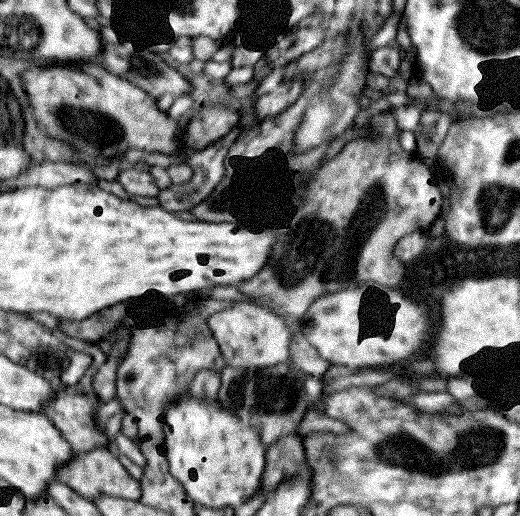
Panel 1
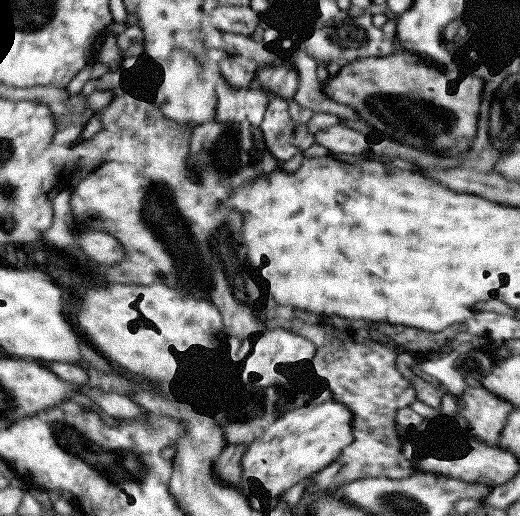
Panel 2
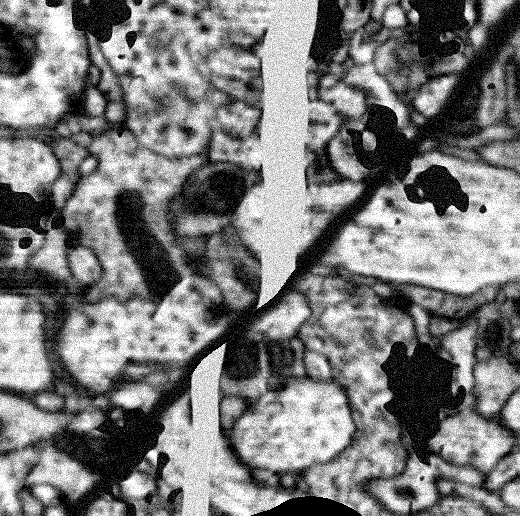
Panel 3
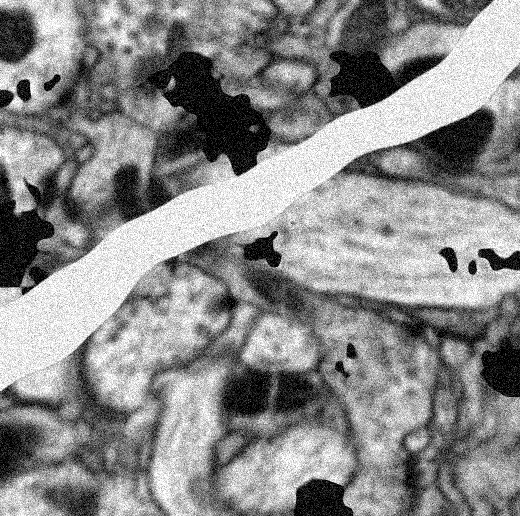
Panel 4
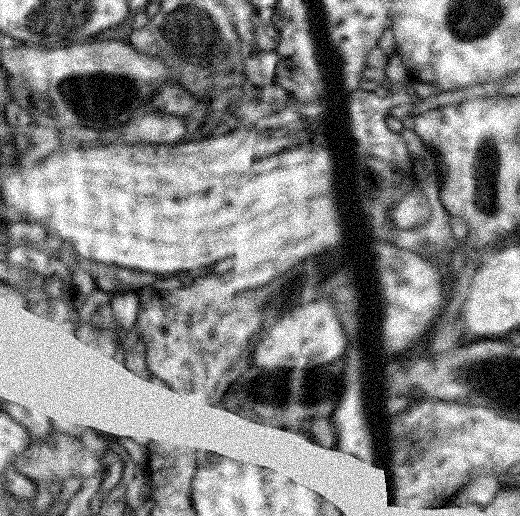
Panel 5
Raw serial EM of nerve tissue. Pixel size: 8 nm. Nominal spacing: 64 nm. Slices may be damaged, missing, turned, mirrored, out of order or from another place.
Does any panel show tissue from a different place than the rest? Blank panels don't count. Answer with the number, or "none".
none

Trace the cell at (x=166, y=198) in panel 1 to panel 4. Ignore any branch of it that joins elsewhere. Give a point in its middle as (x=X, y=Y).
(x=308, y=120)

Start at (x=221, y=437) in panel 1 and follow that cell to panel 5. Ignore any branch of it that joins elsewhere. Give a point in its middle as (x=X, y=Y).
(x=262, y=502)

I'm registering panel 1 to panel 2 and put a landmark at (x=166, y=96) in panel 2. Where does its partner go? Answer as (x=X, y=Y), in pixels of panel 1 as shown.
(x=353, y=110)

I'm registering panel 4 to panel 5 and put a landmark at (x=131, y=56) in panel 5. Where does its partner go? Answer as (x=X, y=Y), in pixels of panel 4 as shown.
(x=407, y=41)

